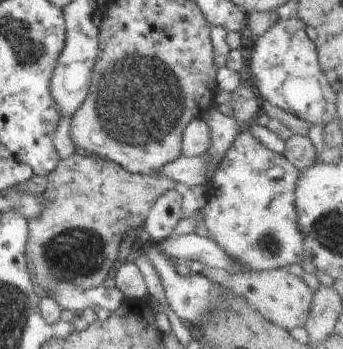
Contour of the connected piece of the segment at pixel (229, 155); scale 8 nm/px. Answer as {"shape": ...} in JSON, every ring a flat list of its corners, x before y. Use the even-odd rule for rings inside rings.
{"shape":[[250,69,240,72,241,85,231,93,231,106,235,120,244,124,246,128,239,132,241,137,235,140,232,147,224,152,224,158,218,170,211,176,210,185,218,190,218,196,207,196,207,205,200,210,205,225,207,226,210,240,213,240,230,256,232,262,240,264,244,273,250,271,266,271,268,269,287,268,292,264,301,263,304,256,304,236,298,224,298,212,294,204,294,188,300,178,300,171,294,168,285,156,280,156,271,150,268,150,262,142,258,142,248,126,256,122,258,113,261,109,260,99,252,85,250,78]]}

